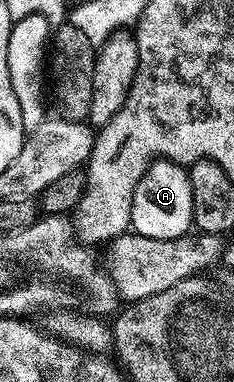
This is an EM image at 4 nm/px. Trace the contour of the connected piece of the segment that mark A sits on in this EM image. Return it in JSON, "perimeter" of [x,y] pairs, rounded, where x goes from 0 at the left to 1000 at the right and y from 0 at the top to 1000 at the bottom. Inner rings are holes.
{"perimeter":[[[662,419],[581,487],[581,508],[564,508],[556,594],[568,615],[688,628],[769,623],[816,605],[825,581],[829,531],[808,448],[731,419]]]}

